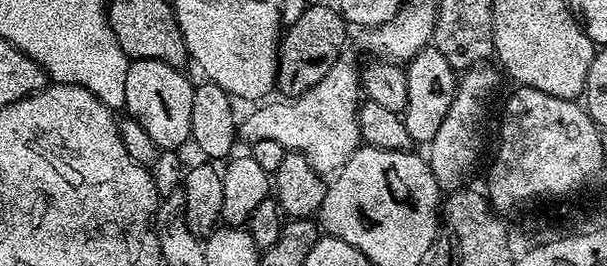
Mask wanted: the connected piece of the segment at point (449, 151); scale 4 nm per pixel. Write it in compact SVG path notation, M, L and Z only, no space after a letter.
M490 66L474 67L467 71L455 87L452 107L444 118L436 136L428 144L428 161L430 170L436 176L439 187L444 190L455 190L473 168L482 146L482 118L484 104L495 82L496 74Z

